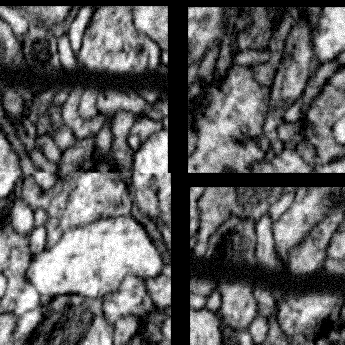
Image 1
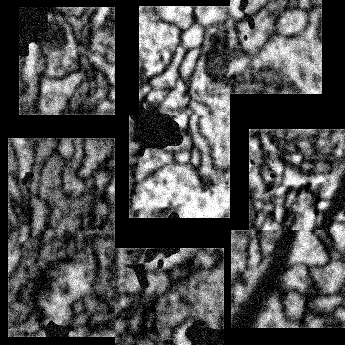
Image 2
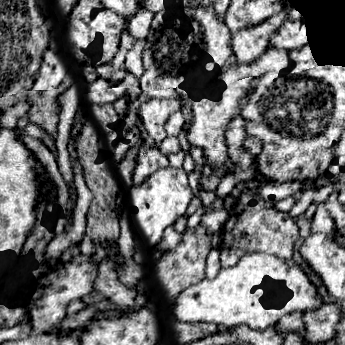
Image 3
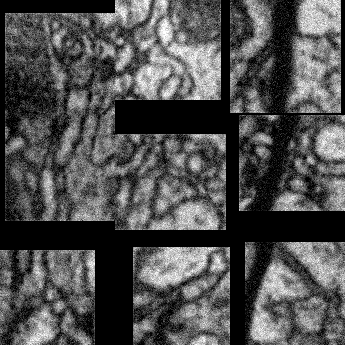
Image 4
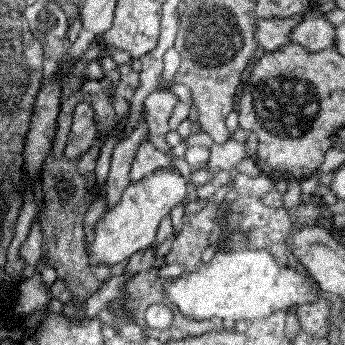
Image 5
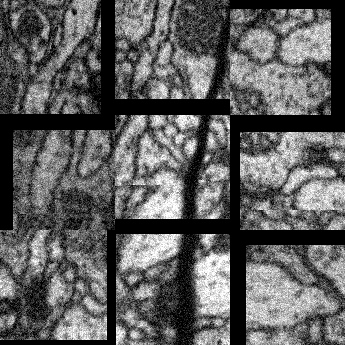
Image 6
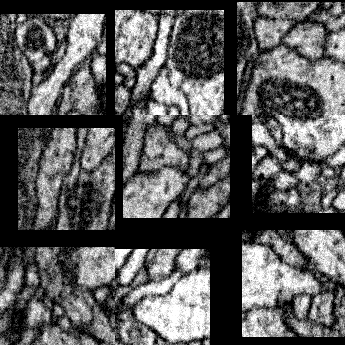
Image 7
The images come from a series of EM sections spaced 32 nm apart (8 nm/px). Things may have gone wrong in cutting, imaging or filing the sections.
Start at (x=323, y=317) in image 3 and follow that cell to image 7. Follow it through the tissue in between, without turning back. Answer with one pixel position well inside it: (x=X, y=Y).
(x=323, y=307)

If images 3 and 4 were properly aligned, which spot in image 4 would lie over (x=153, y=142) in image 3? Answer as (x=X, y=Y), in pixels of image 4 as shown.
(x=174, y=170)

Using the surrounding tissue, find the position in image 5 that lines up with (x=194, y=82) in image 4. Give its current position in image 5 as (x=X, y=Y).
(x=201, y=109)

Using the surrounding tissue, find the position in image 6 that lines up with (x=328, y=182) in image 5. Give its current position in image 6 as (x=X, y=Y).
(x=295, y=197)

